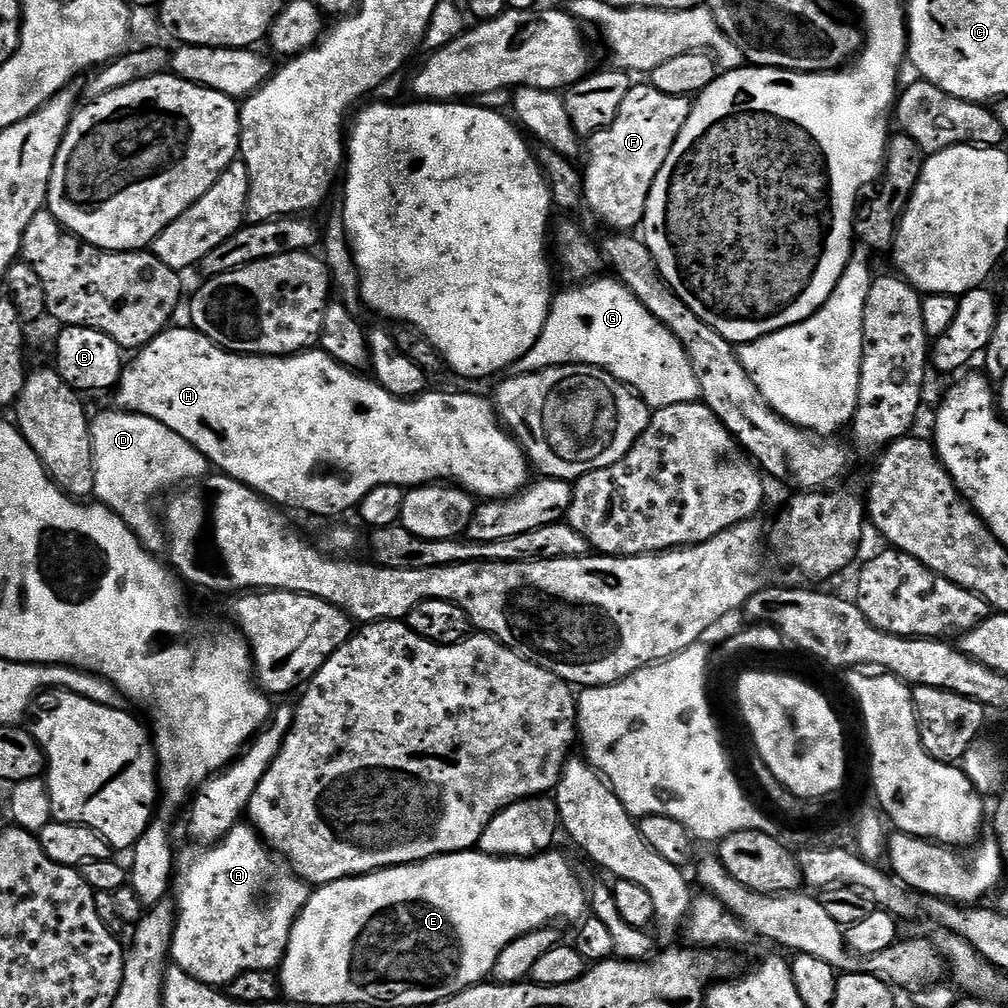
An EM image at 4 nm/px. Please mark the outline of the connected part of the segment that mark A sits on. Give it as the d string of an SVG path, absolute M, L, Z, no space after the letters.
M248 822L237 824L236 827L230 830L230 834L223 836L216 845L205 847L201 852L204 853L201 854L200 860L194 861L184 872L184 889L180 892L180 904L178 903L178 911L176 913L176 928L172 932L172 950L170 953L175 967L182 969L183 972L190 974L194 978L198 978L202 983L213 986L227 986L232 983L234 978L238 978L250 970L267 972L279 969L280 962L288 949L294 922L299 918L300 911L302 911L308 901L310 885L296 875L283 859L277 857L276 853L260 839L260 833Z

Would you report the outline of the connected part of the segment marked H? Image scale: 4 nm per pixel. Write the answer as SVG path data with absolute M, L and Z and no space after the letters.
M169 326L155 336L146 347L139 349L136 356L131 357L130 363L120 375L120 382L114 389L114 397L121 409L125 412L135 412L137 416L149 416L162 426L174 430L174 434L182 434L186 442L195 446L207 458L213 469L219 470L232 480L242 482L252 488L258 495L281 509L293 508L296 512L309 512L312 516L336 516L339 512L348 512L355 509L378 486L396 484L402 489L418 488L426 484L437 482L451 482L465 492L481 501L503 500L523 492L530 483L530 465L528 456L521 450L520 444L500 422L496 414L493 401L484 396L475 396L472 392L435 392L429 390L423 396L414 400L400 400L391 396L375 379L364 374L357 374L343 368L333 356L319 350L309 350L295 356L244 356L241 352L228 352L218 346L206 334L196 331L191 326L176 328Z

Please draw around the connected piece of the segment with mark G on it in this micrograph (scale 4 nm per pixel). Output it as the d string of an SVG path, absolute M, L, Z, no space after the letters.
M593 278L587 282L581 283L579 286L572 286L569 292L564 292L555 297L552 301L552 309L548 312L546 318L546 326L542 326L542 334L538 338L538 342L534 342L534 346L525 356L514 365L514 372L517 376L525 376L527 372L541 372L544 368L557 368L560 364L589 364L595 368L600 368L604 372L610 373L616 380L621 380L627 384L636 395L640 396L648 403L649 409L655 410L665 408L666 406L678 406L679 404L695 404L700 400L700 387L698 386L698 378L694 378L694 370L690 358L686 354L686 350L678 342L678 338L674 338L674 334L662 322L658 322L658 318L654 318L654 314L650 314L650 310L646 310L646 306L642 306L642 302L638 302L638 298L627 288L625 284L620 283L615 278L607 278L608 280L600 280L601 278Z

